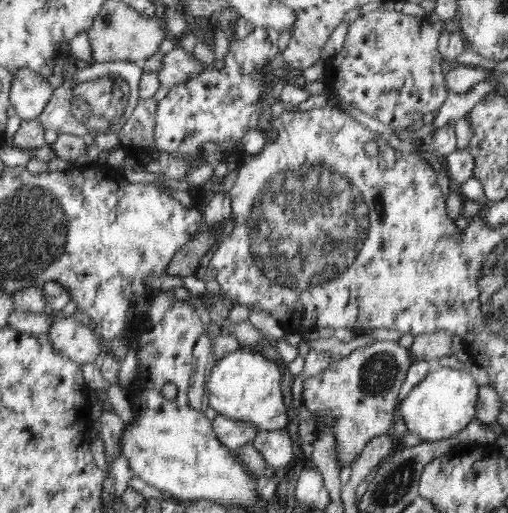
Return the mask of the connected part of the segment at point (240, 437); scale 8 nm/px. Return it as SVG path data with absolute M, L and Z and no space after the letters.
M217 414L212 421L213 430L219 439L230 450L237 451L246 443L253 442L259 430L254 424L234 420Z

